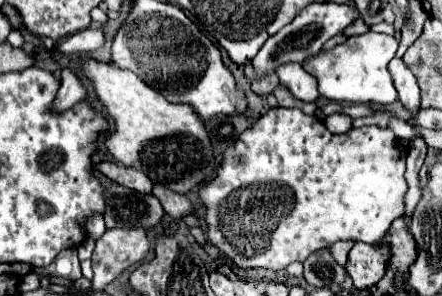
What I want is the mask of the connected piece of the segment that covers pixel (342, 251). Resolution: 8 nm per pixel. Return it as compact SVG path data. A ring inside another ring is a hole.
M346 241L346 243L334 243L334 245L330 247L330 251L332 251L332 255L334 255L334 259L336 259L338 264L345 266L348 259L348 251L352 249L352 245L354 245L354 243Z

